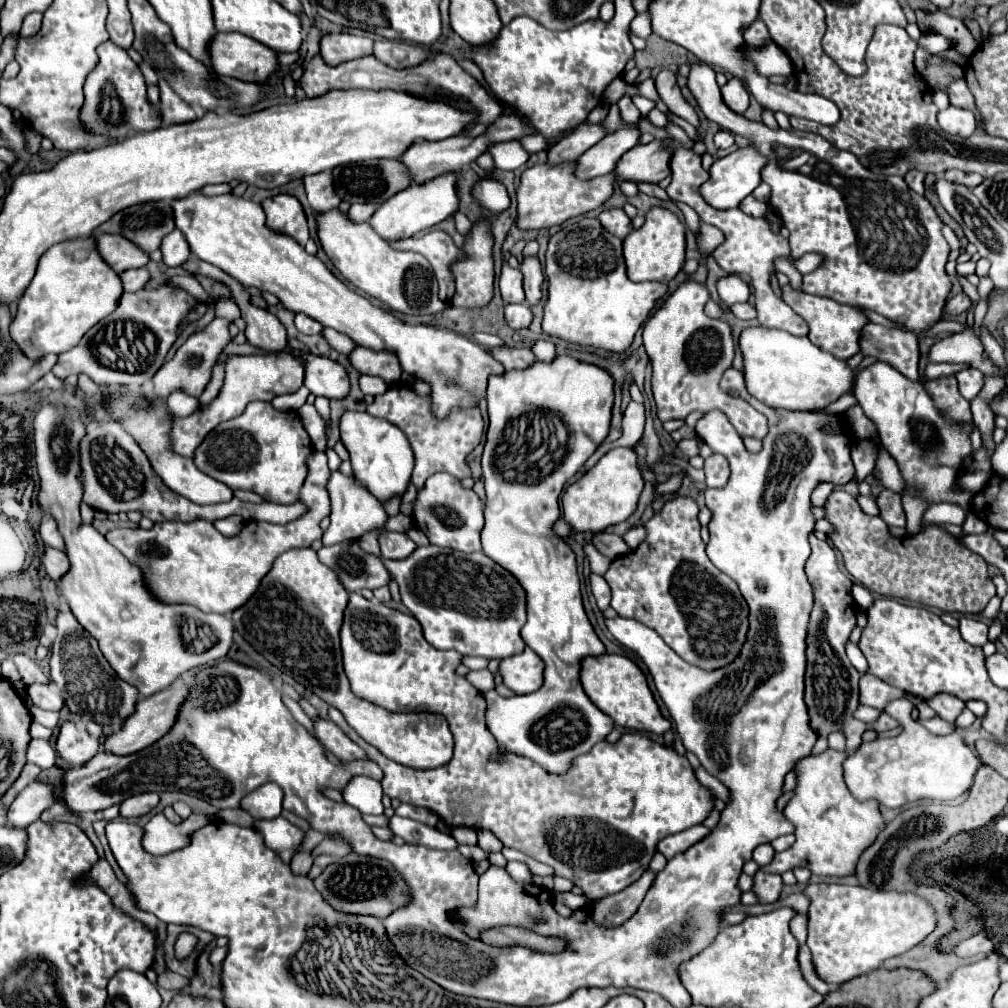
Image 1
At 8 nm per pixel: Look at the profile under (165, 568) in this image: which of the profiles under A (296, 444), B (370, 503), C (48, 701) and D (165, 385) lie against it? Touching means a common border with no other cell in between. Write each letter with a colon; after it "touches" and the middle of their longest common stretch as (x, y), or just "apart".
A: touches (306, 474)
B: touches (328, 493)
C: apart
D: apart

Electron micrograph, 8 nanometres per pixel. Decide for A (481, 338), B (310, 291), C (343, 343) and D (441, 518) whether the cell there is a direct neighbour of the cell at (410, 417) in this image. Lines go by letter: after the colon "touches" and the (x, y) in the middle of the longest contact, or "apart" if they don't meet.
A: apart
B: touches (449, 413)
C: apart
D: touches (437, 473)

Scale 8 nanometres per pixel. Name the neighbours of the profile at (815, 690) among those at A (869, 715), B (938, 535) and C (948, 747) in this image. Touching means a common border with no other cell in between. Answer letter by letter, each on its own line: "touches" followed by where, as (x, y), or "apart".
A: touches (856, 717)
B: touches (850, 576)
C: touches (855, 749)

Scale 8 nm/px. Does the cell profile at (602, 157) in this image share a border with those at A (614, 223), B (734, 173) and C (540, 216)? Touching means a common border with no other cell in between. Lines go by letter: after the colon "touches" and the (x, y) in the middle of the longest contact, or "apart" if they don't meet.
A: apart
B: apart
C: touches (588, 179)

